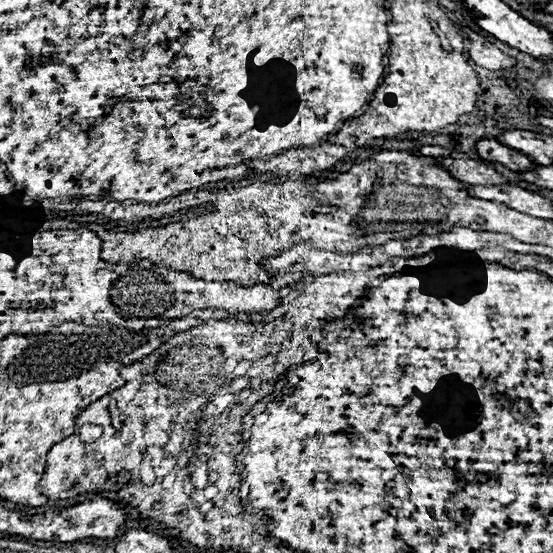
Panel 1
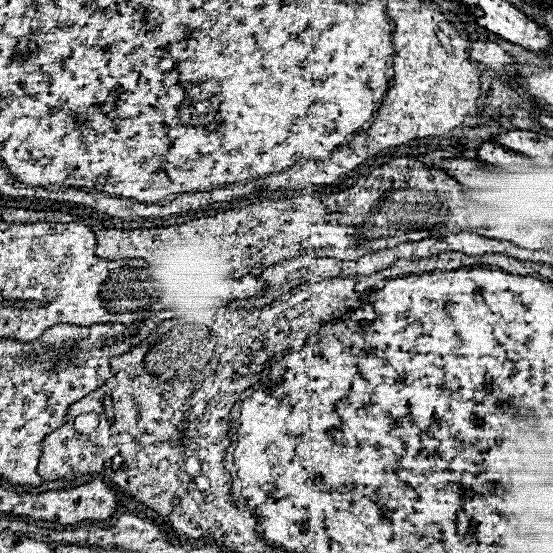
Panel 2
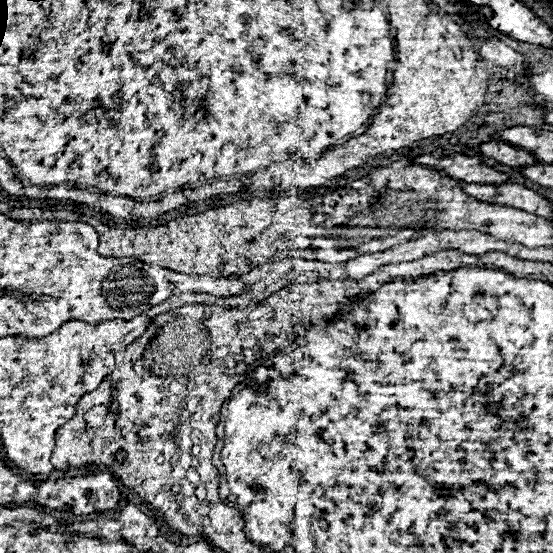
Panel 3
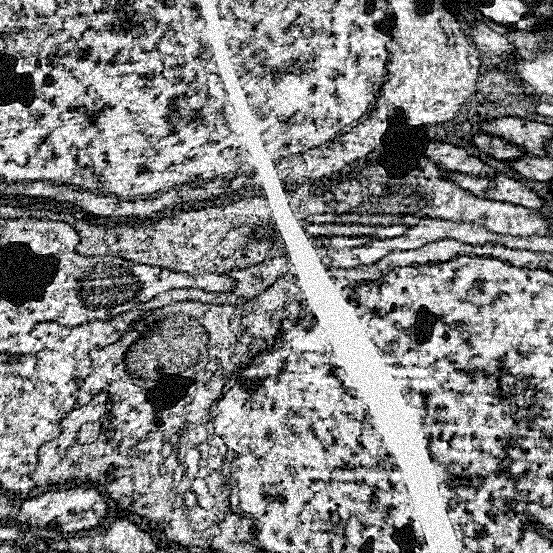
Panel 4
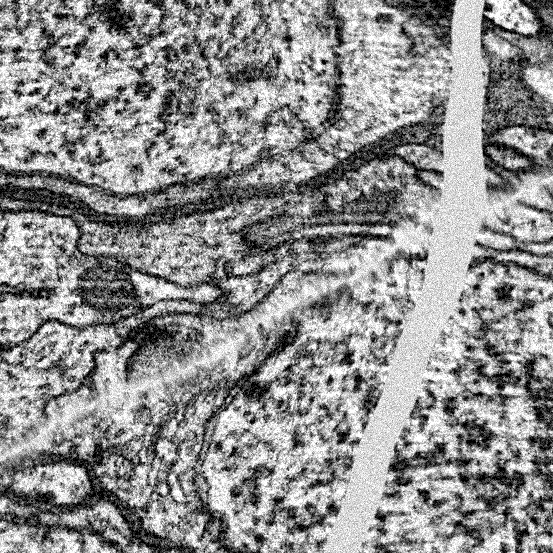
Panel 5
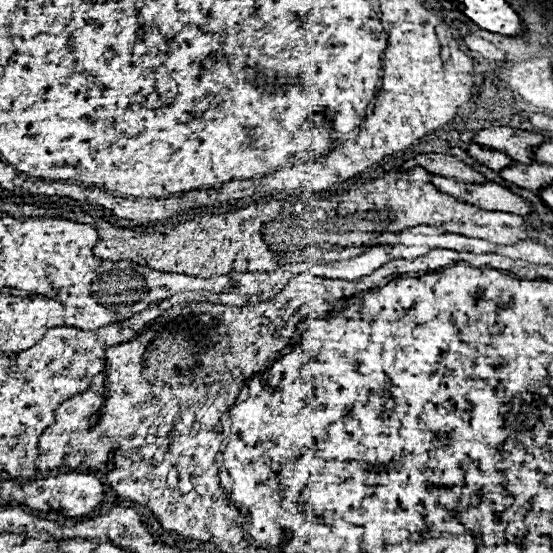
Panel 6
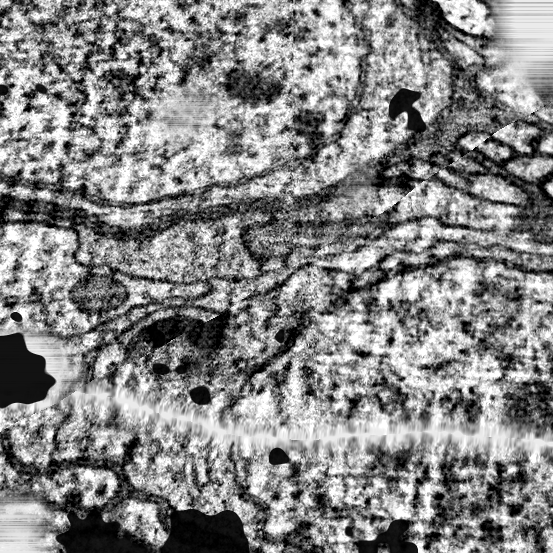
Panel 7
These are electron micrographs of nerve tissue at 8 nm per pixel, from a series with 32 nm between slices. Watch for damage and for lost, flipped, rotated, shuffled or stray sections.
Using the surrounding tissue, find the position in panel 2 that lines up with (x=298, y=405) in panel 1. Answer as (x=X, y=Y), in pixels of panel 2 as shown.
(x=287, y=397)

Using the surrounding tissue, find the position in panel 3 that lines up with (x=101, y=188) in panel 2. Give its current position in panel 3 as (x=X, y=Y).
(x=101, y=187)

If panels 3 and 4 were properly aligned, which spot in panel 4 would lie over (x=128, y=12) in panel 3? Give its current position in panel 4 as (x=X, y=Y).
(x=111, y=21)

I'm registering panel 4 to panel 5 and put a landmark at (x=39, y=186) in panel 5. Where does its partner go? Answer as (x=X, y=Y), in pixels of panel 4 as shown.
(x=39, y=192)

